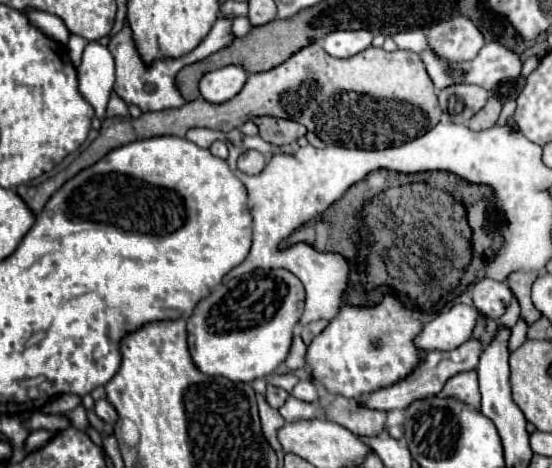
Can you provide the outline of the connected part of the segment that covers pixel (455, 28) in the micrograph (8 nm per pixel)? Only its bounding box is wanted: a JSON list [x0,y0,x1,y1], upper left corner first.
[426,16,486,62]

